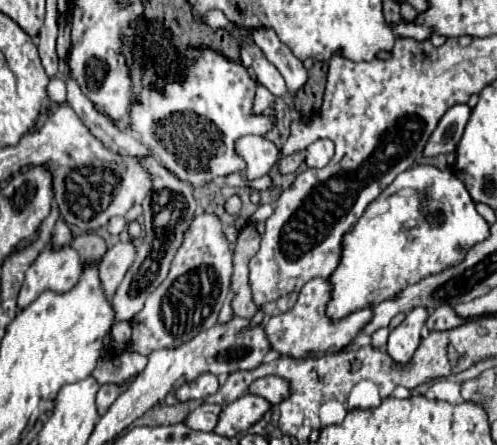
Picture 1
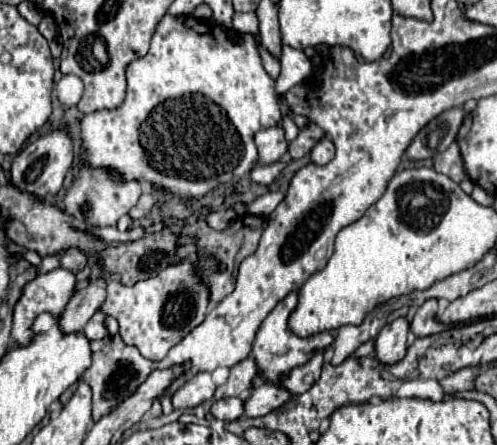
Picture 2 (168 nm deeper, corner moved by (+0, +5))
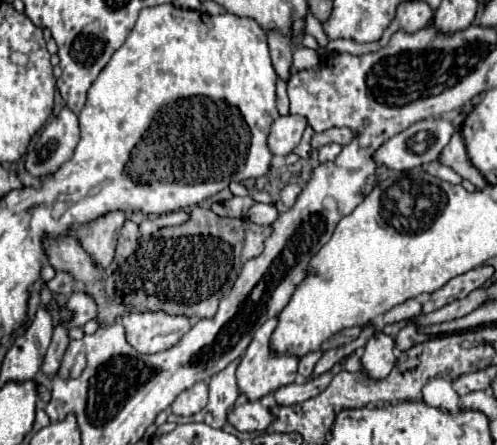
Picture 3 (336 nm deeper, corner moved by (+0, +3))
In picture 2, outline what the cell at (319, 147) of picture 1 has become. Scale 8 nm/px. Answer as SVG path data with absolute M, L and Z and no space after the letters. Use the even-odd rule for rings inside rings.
M324 137L324 139L322 139L320 143L316 143L316 147L312 149L310 159L312 159L312 163L316 163L316 165L326 165L328 161L334 159L334 153L336 153L334 143L332 143L328 137Z

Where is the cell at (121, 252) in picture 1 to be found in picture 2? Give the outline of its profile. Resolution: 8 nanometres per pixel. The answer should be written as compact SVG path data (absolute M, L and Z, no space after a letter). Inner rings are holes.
M92 281L88 287L76 291L68 301L68 307L60 315L60 331L82 331L86 321L100 309L104 297L104 281Z

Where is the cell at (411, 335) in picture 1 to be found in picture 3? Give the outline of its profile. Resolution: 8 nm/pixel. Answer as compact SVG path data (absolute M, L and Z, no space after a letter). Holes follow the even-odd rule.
M376 333L370 337L370 341L364 347L364 355L362 355L362 367L370 377L376 379L384 379L394 363L396 363L396 355L394 355L394 337L386 335L386 333Z

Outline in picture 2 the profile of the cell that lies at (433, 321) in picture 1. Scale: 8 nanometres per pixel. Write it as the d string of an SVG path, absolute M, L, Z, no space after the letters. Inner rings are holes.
M428 299L424 305L420 305L410 321L410 331L416 337L426 337L426 335L436 335L444 329L448 329L446 325L436 321L436 309L438 309L438 301L436 299Z

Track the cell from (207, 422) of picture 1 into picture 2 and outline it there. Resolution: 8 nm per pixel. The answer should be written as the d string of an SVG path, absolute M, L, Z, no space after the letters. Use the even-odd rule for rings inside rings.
M226 397L212 405L212 415L222 421L236 421L244 415L244 401L240 397Z

